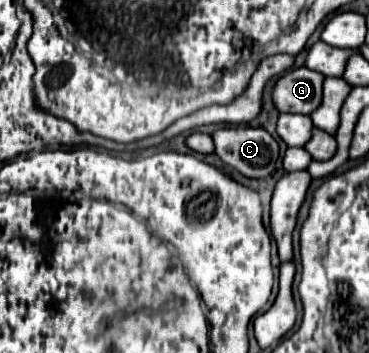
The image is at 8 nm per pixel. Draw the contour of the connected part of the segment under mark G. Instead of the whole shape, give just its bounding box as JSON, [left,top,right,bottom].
[272,68,324,114]

